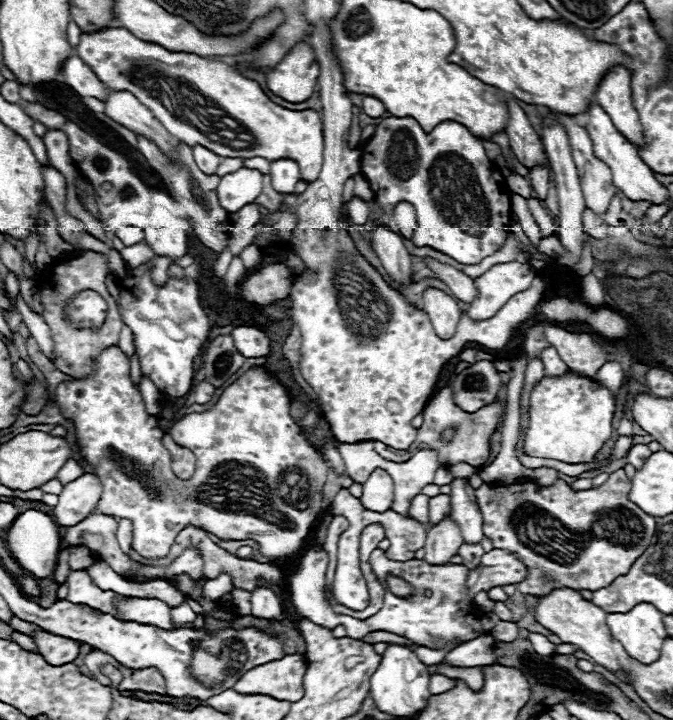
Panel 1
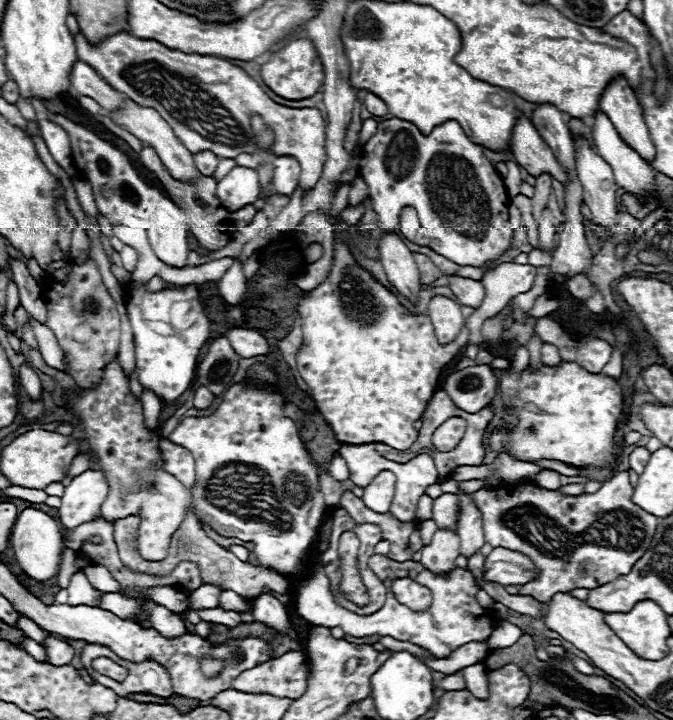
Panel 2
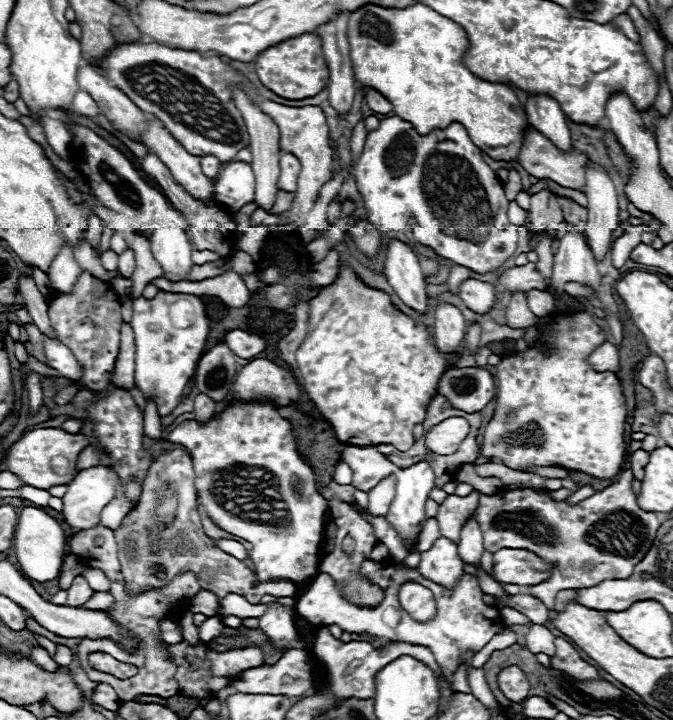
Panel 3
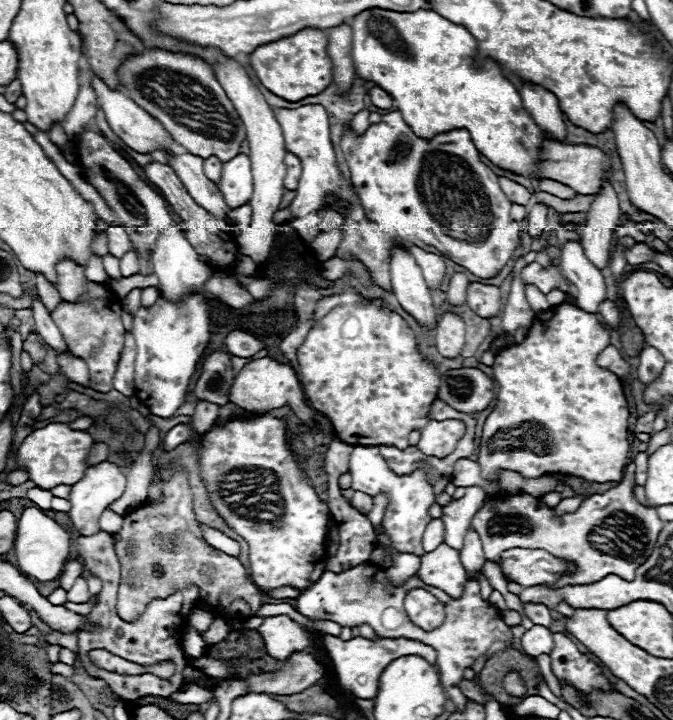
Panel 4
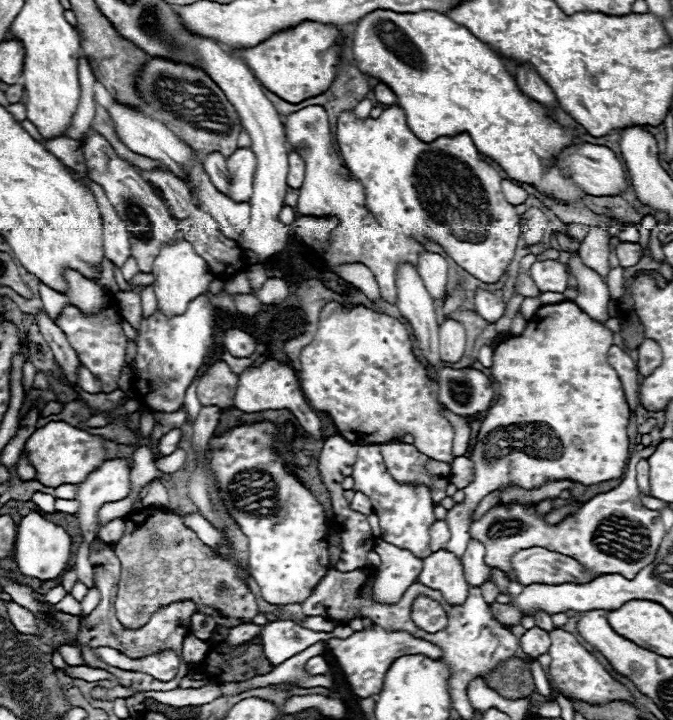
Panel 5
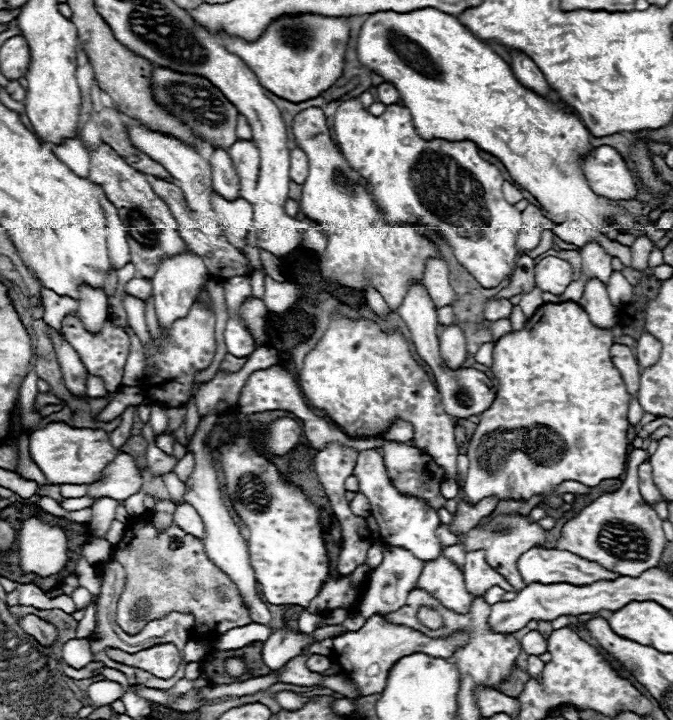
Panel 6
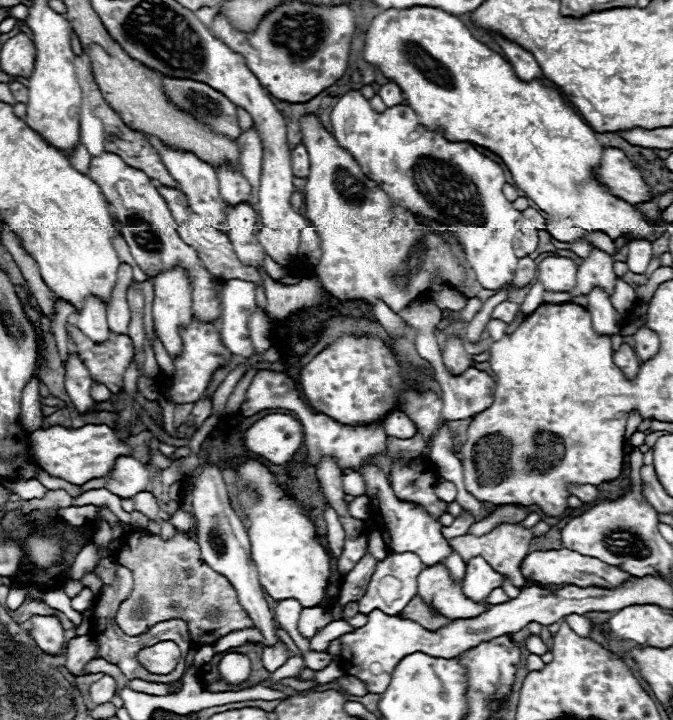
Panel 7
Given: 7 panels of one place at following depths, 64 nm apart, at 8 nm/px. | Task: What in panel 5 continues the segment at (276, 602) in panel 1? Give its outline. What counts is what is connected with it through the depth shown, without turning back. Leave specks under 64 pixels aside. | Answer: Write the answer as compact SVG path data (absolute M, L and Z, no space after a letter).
M274 620L262 626L262 646L270 664L278 666L308 646L330 638L347 638L354 631L348 625L337 626L332 632L312 632L292 620Z

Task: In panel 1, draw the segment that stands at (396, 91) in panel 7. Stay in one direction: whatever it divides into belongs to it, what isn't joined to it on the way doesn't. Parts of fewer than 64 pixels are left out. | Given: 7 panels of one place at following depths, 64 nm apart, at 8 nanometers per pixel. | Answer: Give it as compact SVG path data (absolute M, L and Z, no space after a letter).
M366 96L364 98L364 104L362 104L362 110L370 116L370 118L378 118L386 112L384 104L378 100L378 98L372 98L372 96Z

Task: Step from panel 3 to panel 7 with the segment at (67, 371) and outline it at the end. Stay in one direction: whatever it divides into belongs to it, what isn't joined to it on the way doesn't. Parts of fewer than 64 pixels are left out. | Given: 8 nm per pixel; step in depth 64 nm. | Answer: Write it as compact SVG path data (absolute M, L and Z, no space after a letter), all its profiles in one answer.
M92 382L92 388L90 388L90 394L92 394L92 398L96 400L96 402L104 402L104 400L110 400L110 396L112 396L112 392L104 386L104 384L100 384L100 382Z

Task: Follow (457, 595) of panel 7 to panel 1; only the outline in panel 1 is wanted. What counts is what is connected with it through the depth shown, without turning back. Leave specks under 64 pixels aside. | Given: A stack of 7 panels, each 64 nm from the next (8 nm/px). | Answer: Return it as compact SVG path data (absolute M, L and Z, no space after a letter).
M448 516L440 524L432 526L426 534L424 544L424 560L428 564L448 564L454 554L458 554L458 548L462 544L462 532L460 526Z

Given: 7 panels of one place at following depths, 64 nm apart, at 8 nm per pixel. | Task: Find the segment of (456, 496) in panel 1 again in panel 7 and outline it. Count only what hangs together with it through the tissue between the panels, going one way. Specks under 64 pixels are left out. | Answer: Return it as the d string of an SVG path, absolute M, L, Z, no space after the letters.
M474 556L466 564L466 576L462 582L462 590L468 598L482 602L494 588L502 586L504 576L496 572L482 556Z

